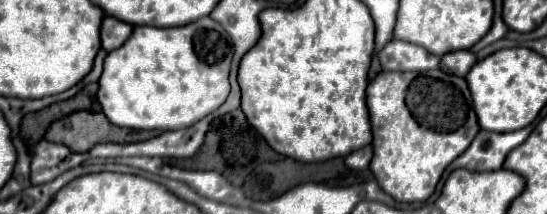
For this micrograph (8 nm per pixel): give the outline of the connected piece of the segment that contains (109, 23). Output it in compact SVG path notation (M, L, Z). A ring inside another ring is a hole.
M106 17L102 23L102 47L106 51L114 51L120 45L124 45L124 41L132 35L132 25L118 21L116 17Z

